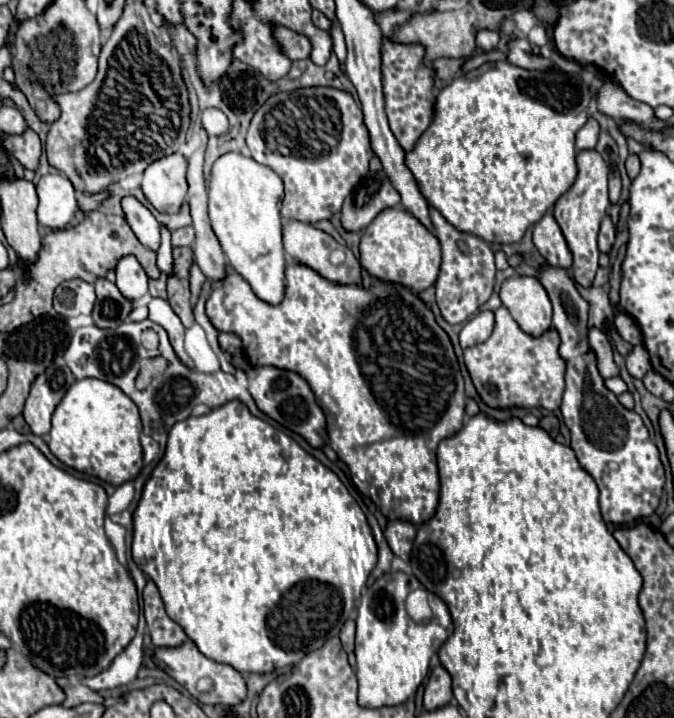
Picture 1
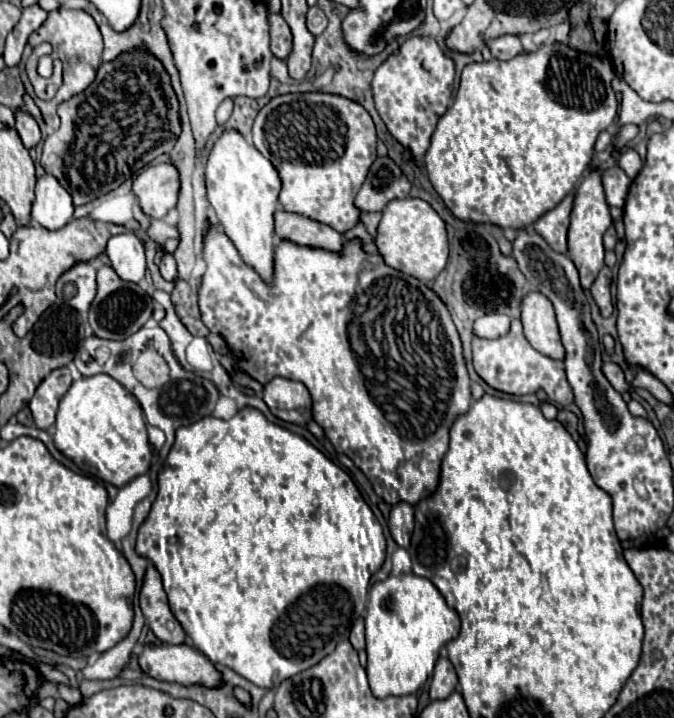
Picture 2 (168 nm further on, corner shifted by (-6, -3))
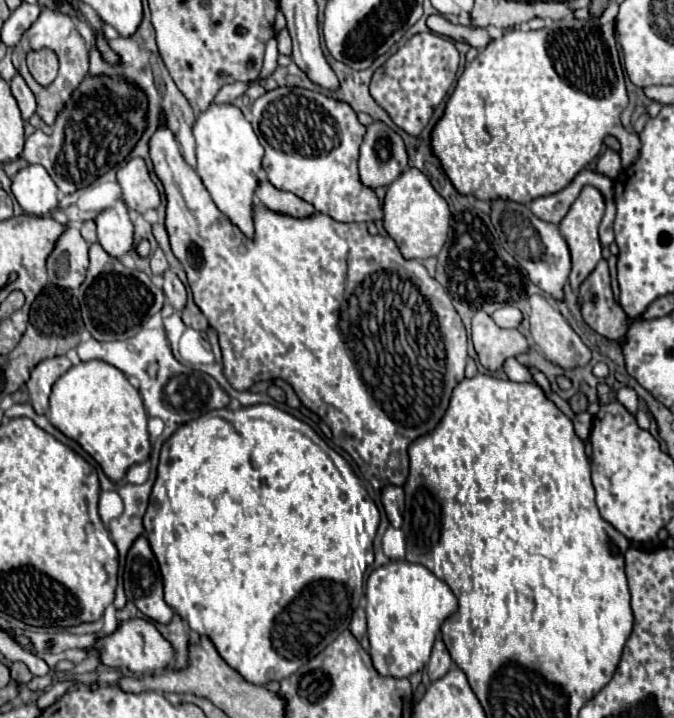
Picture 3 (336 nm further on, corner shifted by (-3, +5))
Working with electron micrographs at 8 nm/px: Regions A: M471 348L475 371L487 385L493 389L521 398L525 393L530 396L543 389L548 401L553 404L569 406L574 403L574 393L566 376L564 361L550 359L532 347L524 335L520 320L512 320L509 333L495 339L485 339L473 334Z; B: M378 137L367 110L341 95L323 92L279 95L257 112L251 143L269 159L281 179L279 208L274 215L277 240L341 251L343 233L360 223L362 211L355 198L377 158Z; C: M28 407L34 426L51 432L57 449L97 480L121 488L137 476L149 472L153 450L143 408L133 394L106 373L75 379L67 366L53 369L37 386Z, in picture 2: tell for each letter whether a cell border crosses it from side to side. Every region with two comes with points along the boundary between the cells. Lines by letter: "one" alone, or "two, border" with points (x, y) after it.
A: one
B: two, border (279, 207), (324, 222), (342, 235)
C: two, border (75, 379), (60, 397), (52, 431)

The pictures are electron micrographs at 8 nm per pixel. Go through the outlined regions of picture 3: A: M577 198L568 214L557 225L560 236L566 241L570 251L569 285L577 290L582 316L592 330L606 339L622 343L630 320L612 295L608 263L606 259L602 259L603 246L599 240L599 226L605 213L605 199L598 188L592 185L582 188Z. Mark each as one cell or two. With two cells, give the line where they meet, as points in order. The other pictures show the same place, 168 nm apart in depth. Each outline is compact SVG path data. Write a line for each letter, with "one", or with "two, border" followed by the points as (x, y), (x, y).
A: two, border (601, 258), (588, 274), (577, 290)

